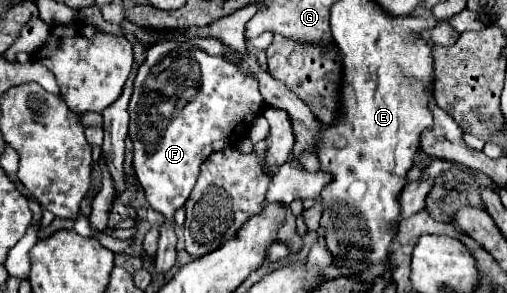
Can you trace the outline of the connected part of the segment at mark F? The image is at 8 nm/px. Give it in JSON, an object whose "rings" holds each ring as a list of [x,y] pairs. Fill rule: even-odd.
{"rings":[[[160,42],[146,50],[146,58],[138,68],[134,80],[134,92],[128,104],[130,124],[128,136],[134,144],[134,170],[140,186],[144,188],[148,204],[160,212],[166,220],[160,226],[160,244],[156,252],[156,270],[168,272],[176,260],[176,232],[174,232],[174,212],[184,208],[184,202],[194,188],[200,172],[200,164],[218,150],[234,146],[242,140],[254,118],[262,112],[262,96],[258,94],[258,82],[242,74],[226,58],[210,56],[188,42]]]}

